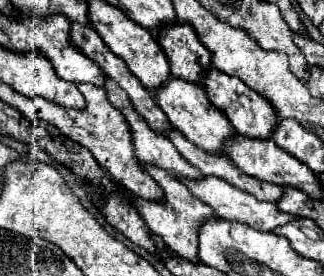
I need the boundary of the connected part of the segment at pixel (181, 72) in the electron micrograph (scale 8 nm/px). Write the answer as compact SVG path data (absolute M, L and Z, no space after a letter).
M173 24L171 28L163 28L163 30L169 30L169 32L159 32L157 40L159 40L161 48L165 50L169 62L171 62L171 74L175 78L187 80L191 84L203 84L205 68L211 66L211 52L199 42L195 30L187 24Z

